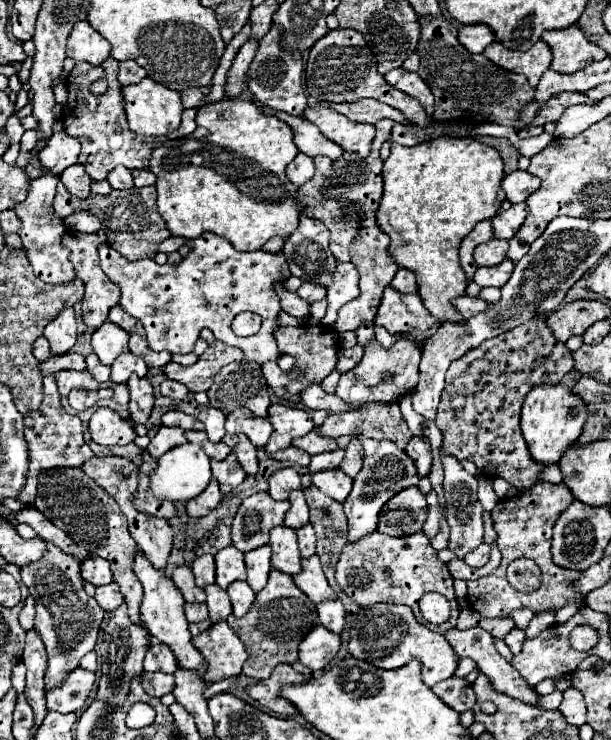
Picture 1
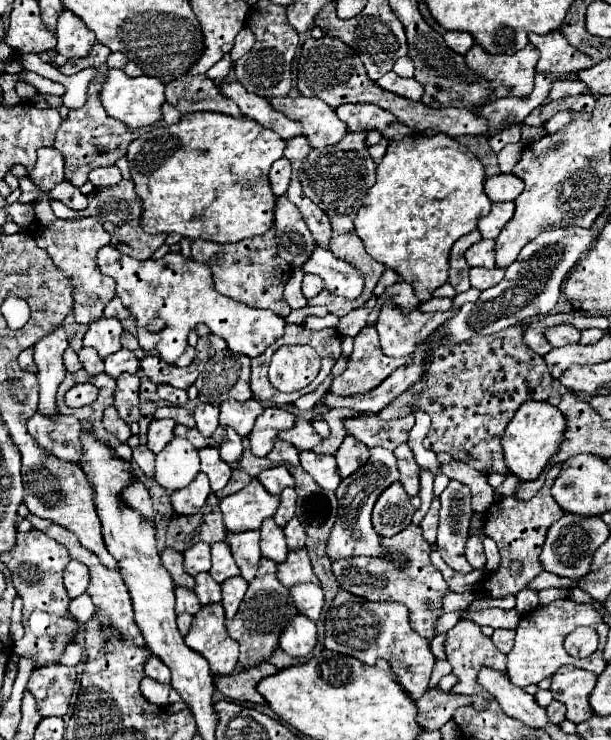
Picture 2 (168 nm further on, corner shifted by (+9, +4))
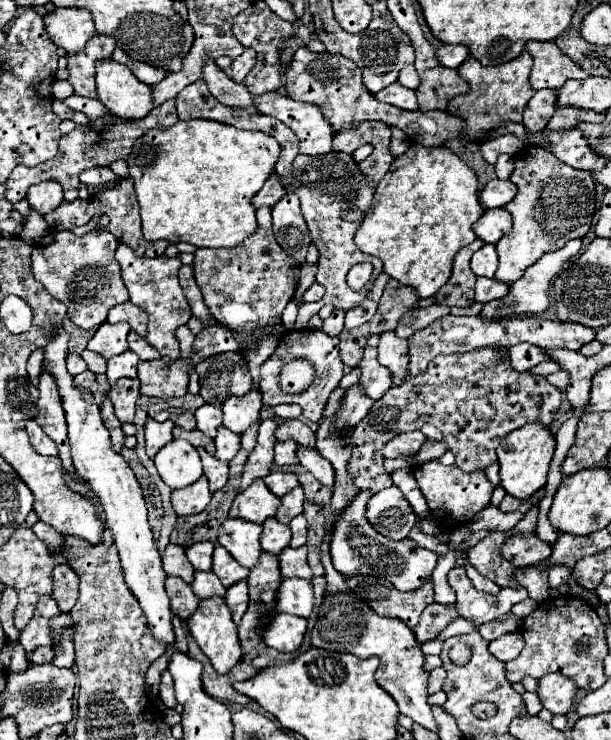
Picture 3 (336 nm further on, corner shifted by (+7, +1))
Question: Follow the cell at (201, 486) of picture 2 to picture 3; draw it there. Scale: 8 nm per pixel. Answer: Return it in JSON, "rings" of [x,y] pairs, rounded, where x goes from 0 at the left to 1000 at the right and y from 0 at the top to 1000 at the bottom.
{"rings":[[[329,645],[316,655],[303,661],[290,661],[280,666],[280,680],[290,696],[319,696],[329,693],[345,677],[345,664],[339,647]]]}

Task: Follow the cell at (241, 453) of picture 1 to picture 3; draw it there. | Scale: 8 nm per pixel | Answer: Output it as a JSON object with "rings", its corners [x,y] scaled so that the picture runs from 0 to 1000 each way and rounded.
{"rings":[[[372,577],[358,580],[355,591],[352,591],[352,601],[355,601],[355,612],[352,618],[358,623],[378,623],[388,609],[394,607],[394,591],[388,585],[378,585]]]}

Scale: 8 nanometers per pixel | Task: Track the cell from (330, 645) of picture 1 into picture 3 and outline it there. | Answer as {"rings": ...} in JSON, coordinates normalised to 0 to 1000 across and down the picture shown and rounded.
{"rings":[[[457,828],[447,845],[440,845],[440,850],[434,853],[430,866],[453,880],[483,882],[493,874],[499,855],[502,855],[502,836]]]}

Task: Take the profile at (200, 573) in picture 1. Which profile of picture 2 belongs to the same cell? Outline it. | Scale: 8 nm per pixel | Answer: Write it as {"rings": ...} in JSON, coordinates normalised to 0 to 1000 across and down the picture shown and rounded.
{"rings":[[[319,735],[306,746],[300,746],[300,751],[303,751],[303,770],[313,778],[319,778],[326,773],[339,773],[345,768],[342,735]]]}

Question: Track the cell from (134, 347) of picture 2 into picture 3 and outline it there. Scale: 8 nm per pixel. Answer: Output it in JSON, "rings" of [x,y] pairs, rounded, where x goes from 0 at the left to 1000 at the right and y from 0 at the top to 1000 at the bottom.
{"rings":[[[211,450],[211,472],[218,477],[227,480],[231,488],[241,488],[241,485],[260,485],[264,480],[254,474],[254,469],[247,469],[234,455],[227,455],[224,450]]]}

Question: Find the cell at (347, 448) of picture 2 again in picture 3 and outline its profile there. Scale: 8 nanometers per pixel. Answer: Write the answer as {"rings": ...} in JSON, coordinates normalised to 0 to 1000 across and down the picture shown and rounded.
{"rings":[[[787,469],[787,472],[768,474],[768,477],[722,480],[702,491],[702,496],[692,507],[686,507],[673,515],[663,515],[653,523],[640,523],[624,539],[617,539],[610,545],[604,561],[571,588],[568,604],[574,609],[574,620],[571,620],[568,636],[588,661],[607,661],[617,666],[630,658],[640,658],[643,653],[627,631],[624,604],[630,601],[630,596],[643,593],[646,588],[653,588],[660,582],[689,580],[692,572],[709,572],[725,585],[723,595],[745,614],[745,628],[751,634],[758,634],[764,639],[781,636],[781,634],[794,636],[800,628],[813,626],[810,607],[817,604],[820,593],[833,582],[840,582],[859,572],[869,572],[869,569],[885,569],[892,574],[902,574],[905,561],[915,553],[915,547],[918,547],[915,526],[899,520],[899,515],[889,507],[876,507],[869,501],[846,504],[833,493],[833,472],[827,472],[827,469]]]}

